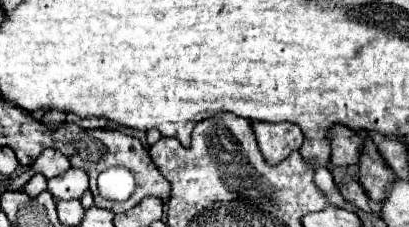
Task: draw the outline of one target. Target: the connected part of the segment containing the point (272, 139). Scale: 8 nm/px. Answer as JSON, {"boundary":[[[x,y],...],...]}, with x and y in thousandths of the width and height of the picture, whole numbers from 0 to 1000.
{"boundary":[[[623,537],[614,555],[648,705],[663,722],[687,714],[697,687],[707,687],[716,661],[731,661],[741,634],[741,581],[736,564],[726,564],[726,546]]]}

